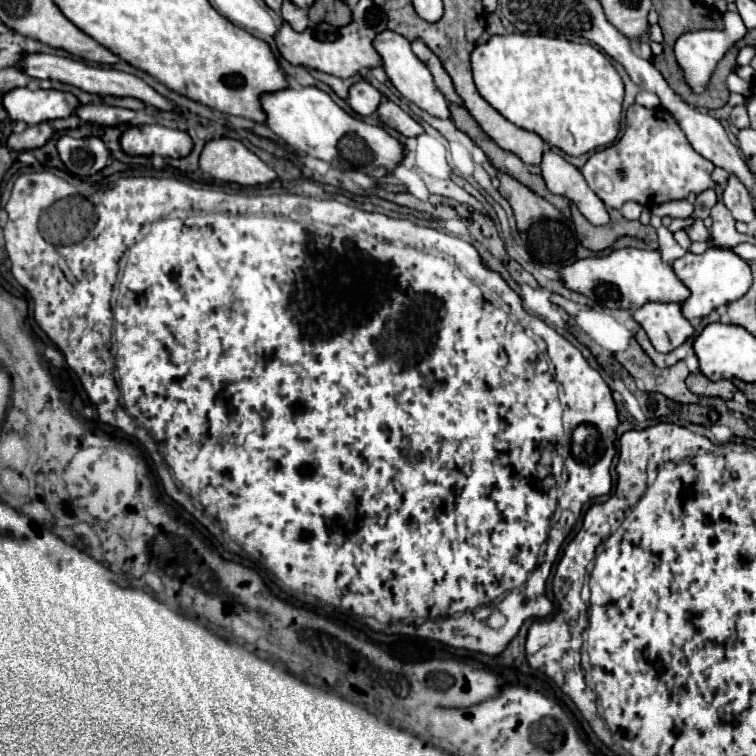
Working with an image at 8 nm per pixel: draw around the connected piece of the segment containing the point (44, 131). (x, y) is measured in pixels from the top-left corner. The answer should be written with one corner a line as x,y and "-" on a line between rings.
43,122
43,124
35,124
35,126
29,126
25,128
21,134
11,134
9,140
7,140
7,146
11,150
33,150
33,148
39,148
43,146
53,134
53,126
51,122

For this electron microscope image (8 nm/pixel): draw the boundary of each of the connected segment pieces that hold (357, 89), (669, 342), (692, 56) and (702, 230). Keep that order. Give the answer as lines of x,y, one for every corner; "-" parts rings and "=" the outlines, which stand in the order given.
359,80
357,84
353,84
349,88
349,106
353,108
353,112
361,114
361,116
369,116
377,110
377,106
381,104
381,92
377,88
373,88
367,80
=
649,302
633,310
631,316
641,324
657,352
671,352
693,334
693,326
683,318
679,304
=
725,12
723,14
723,30
695,30
695,32
685,32
683,36
679,36
679,40
675,42
675,58
679,62
679,68
683,70
683,76
687,80
687,86
693,92
703,92
703,88
707,88
717,62
725,56
725,52
745,36
747,28
741,20
741,16
737,12
=
695,218
695,220
693,220
693,224
691,224
691,226
687,226
687,234
691,236
691,240
705,240
705,238
709,236
709,230
705,228
703,220

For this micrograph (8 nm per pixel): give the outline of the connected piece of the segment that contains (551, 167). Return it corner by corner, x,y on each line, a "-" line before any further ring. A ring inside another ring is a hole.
545,152
541,160
541,176
547,184
547,190
571,200
579,212
595,226
603,226
609,220
605,204
595,196
595,192
587,186
583,174
565,162
555,152

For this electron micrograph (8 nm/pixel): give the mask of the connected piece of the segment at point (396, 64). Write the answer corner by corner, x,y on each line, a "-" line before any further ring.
383,30
375,36
373,40
373,48
379,52
381,60
383,60
383,68
391,80
391,84
399,90
399,94
403,98
407,98
409,102
413,102
415,106
419,106
421,110
429,112
431,116
437,118
449,118
449,104
445,100
445,96
439,92
439,88
433,82
433,76
429,72
429,68
411,52
411,42
407,38
403,38
401,34
393,32
393,30

